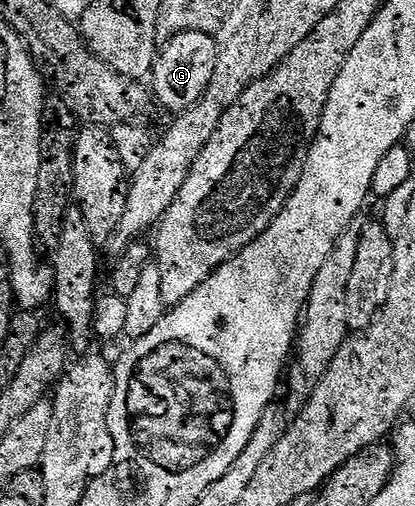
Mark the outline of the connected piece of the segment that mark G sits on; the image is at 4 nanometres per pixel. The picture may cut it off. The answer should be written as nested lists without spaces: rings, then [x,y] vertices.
[[[178,32],[175,36],[166,37],[164,44],[167,45],[164,48],[162,45],[155,57],[153,69],[154,99],[161,107],[168,108],[171,114],[187,112],[203,97],[215,69],[215,48],[212,47],[212,33]]]

